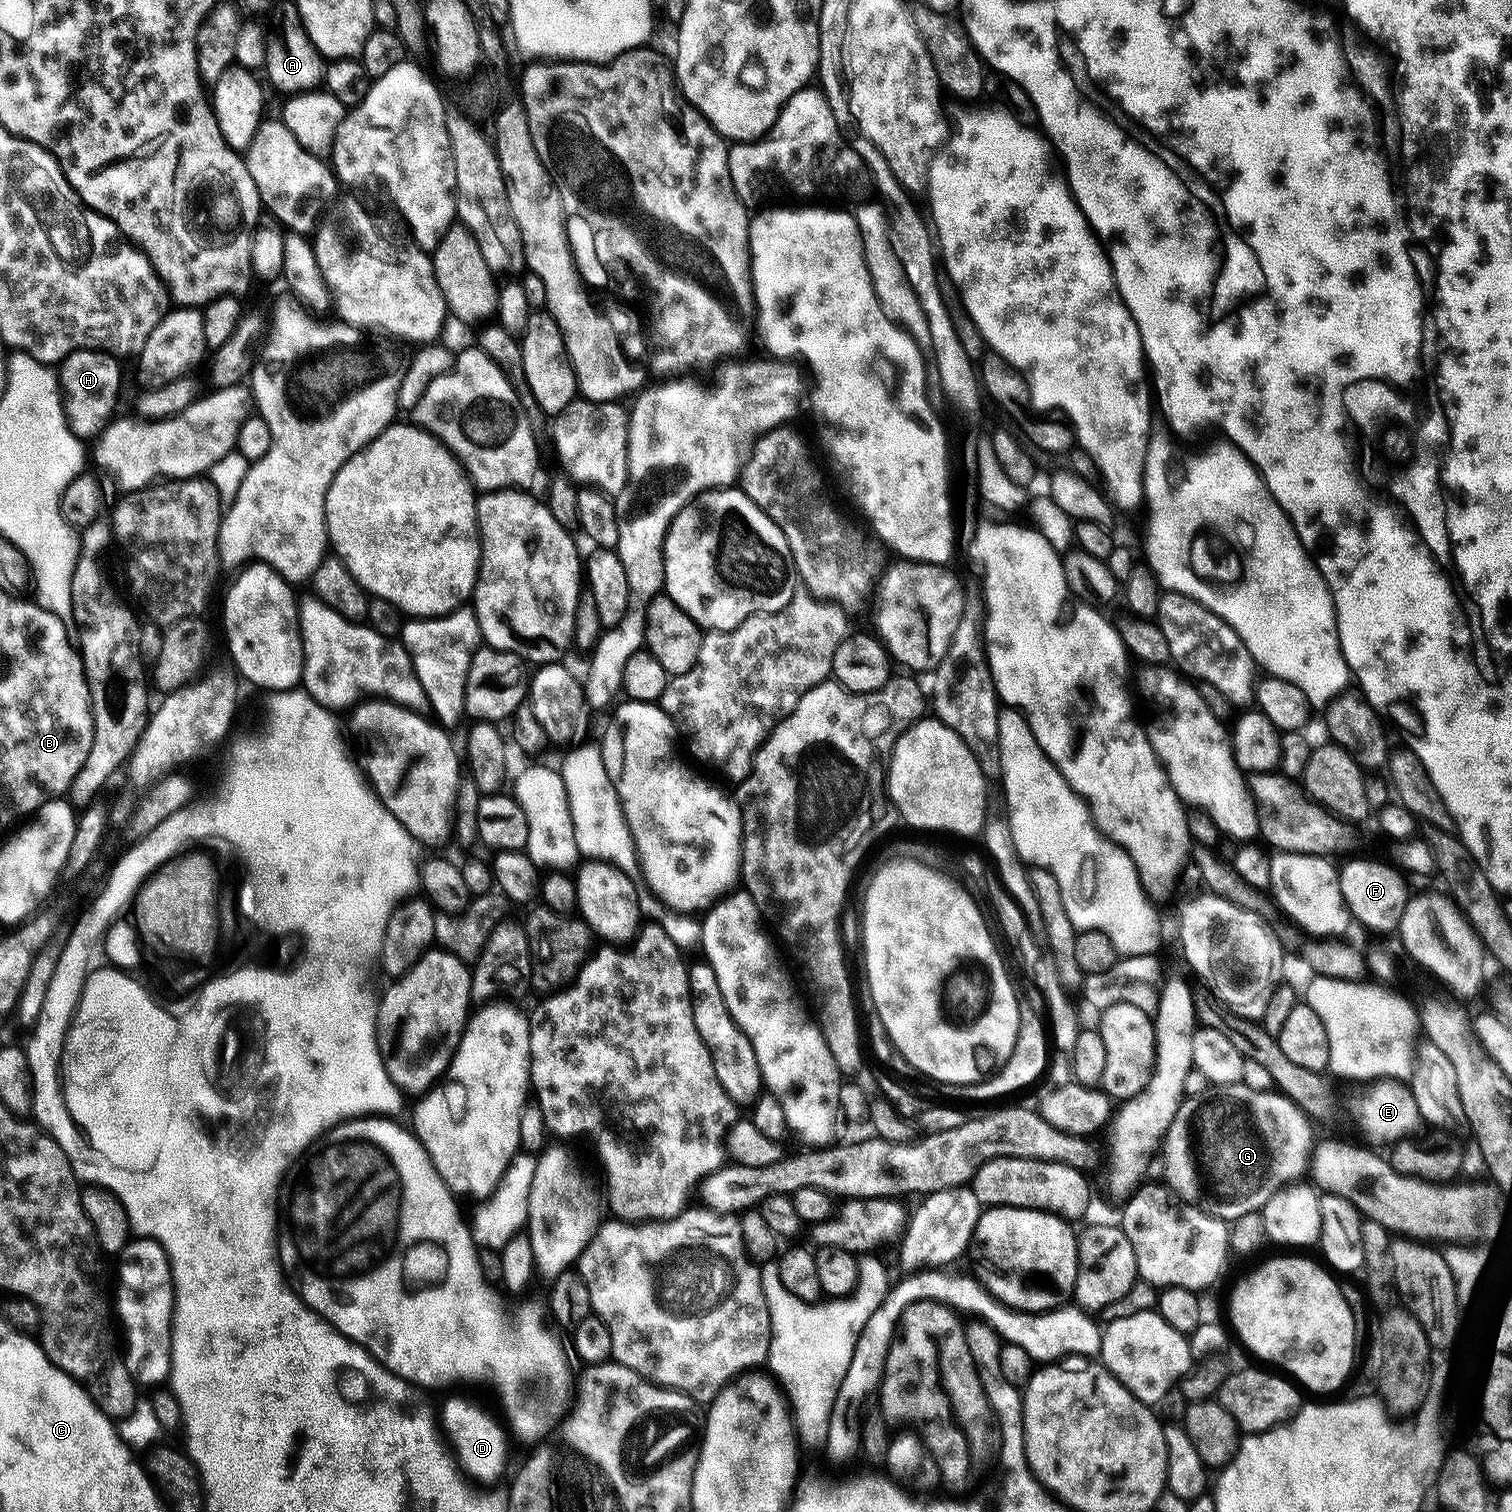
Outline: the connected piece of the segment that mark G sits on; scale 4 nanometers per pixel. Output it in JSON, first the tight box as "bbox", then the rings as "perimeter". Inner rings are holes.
{"bbox":[1162,1082,1314,1222],"perimeter":[[[1241,1082],[1239,1084],[1218,1084],[1215,1086],[1205,1087],[1205,1092],[1200,1092],[1197,1096],[1189,1095],[1187,1098],[1181,1099],[1178,1110],[1174,1114],[1174,1118],[1170,1122],[1168,1132],[1163,1136],[1162,1155],[1164,1154],[1164,1172],[1167,1183],[1181,1197],[1187,1199],[1189,1204],[1195,1204],[1196,1207],[1204,1209],[1212,1216],[1218,1216],[1225,1222],[1237,1220],[1242,1214],[1247,1212],[1255,1212],[1263,1208],[1264,1203],[1267,1202],[1275,1192],[1283,1188],[1285,1184],[1291,1184],[1299,1181],[1300,1176],[1309,1171],[1310,1168],[1310,1153],[1314,1147],[1314,1139],[1312,1140],[1312,1124],[1313,1121],[1304,1115],[1293,1100],[1284,1095],[1279,1090],[1271,1090],[1272,1092],[1263,1092],[1260,1088],[1251,1088],[1248,1082]]]}

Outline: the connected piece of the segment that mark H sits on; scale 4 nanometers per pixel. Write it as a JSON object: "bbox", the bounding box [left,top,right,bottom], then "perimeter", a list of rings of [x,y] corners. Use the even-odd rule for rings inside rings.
{"bbox":[58,348,121,442],"perimeter":[[[83,348],[77,352],[71,352],[65,360],[60,361],[58,375],[64,398],[64,412],[68,415],[68,424],[72,428],[72,432],[81,442],[88,442],[88,439],[91,441],[93,438],[99,437],[113,419],[112,411],[115,410],[116,399],[120,396],[120,364],[121,361],[112,353],[98,352],[95,348]]]}

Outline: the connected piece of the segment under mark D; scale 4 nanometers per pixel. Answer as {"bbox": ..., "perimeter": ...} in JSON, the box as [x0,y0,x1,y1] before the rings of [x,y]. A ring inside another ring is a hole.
{"bbox":[438,1396,509,1484],"perimeter":[[[452,1396],[445,1402],[441,1412],[439,1409],[438,1420],[459,1471],[469,1481],[477,1480],[480,1484],[492,1484],[503,1474],[504,1467],[508,1464],[509,1433],[506,1428],[504,1433],[503,1426],[482,1405],[475,1404],[464,1396]]]}

